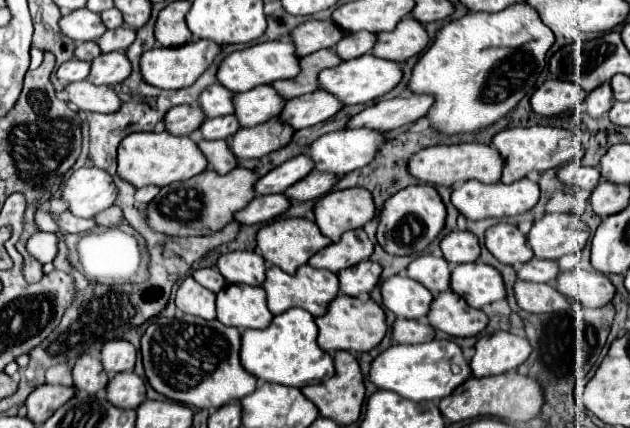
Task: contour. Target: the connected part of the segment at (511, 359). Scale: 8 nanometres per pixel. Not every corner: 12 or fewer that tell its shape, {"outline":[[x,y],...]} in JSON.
{"outline":[[496,332],[476,342],[476,378],[518,368],[532,352],[526,338]]}

